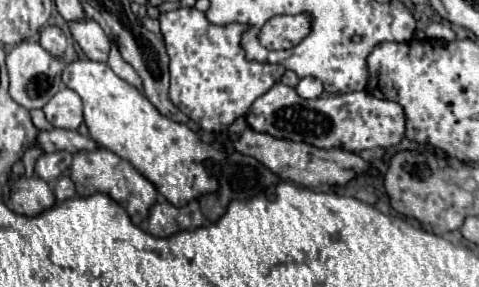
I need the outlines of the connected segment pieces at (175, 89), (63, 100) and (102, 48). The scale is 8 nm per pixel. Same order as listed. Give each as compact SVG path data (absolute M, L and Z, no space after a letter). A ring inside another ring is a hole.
M194 7L162 13L160 27L162 33L184 33L184 37L168 37L166 41L170 55L170 101L208 135L228 133L230 125L248 113L254 99L278 83L286 71L279 64L246 61L240 47L242 25L210 25L206 15ZM182 59L184 69L180 69Z
M60 89L42 109L54 127L78 129L82 123L82 101L72 89Z
M84 17L84 19L68 23L68 25L70 25L72 37L78 41L78 45L82 47L82 51L86 53L88 59L92 59L92 61L108 59L110 39L94 19Z

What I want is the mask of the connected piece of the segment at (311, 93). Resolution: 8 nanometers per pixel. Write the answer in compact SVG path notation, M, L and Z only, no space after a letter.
M304 77L304 99L316 99L324 93L324 85L320 79Z

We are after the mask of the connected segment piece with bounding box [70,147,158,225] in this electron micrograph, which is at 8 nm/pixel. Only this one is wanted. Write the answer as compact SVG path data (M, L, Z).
M98 147L94 151L78 151L74 153L74 161L70 167L70 179L76 185L76 193L80 197L92 197L94 193L106 193L112 197L118 205L126 209L134 225L142 225L148 217L150 207L156 203L156 187L142 177L126 159L110 153L104 147Z

